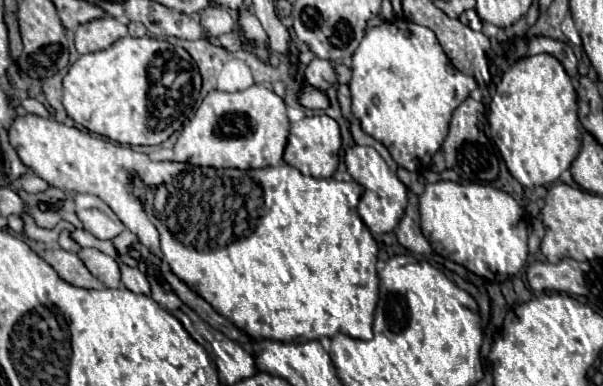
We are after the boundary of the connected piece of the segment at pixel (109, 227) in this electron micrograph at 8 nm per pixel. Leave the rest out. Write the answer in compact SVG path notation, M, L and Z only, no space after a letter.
M76 195L76 215L84 223L84 229L96 235L98 239L114 239L124 231L122 221L114 215L114 211L96 195Z

